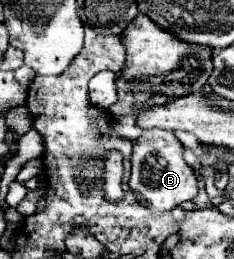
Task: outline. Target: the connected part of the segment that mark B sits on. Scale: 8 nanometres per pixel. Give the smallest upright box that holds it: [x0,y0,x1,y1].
[128,129,198,215]

